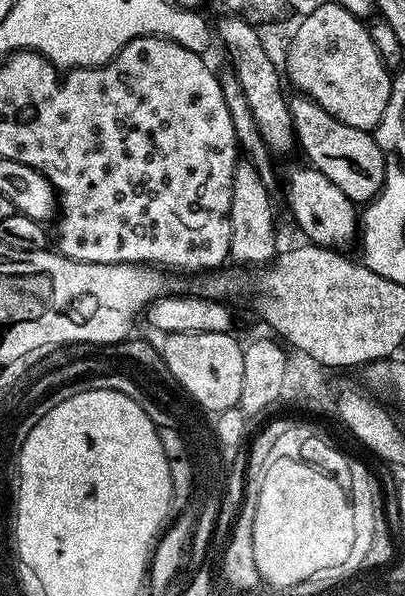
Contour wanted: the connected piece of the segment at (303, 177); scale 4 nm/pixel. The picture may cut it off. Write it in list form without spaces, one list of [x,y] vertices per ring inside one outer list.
[[[304,165],[305,167],[297,167],[289,175],[289,188],[286,189],[285,195],[289,198],[289,211],[293,214],[295,222],[301,226],[301,231],[306,236],[308,242],[315,243],[319,247],[332,247],[334,249],[345,249],[349,242],[356,240],[359,235],[359,211],[356,211],[354,200],[348,199],[343,193],[343,189],[339,189],[339,185],[335,185],[335,181],[327,181],[327,177],[323,177],[323,173],[319,173],[316,167],[312,165]]]

